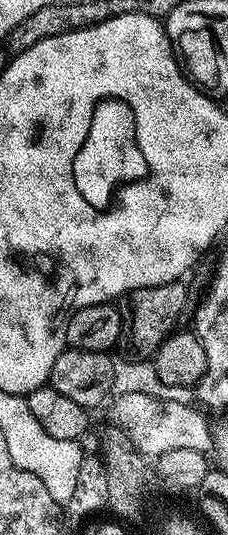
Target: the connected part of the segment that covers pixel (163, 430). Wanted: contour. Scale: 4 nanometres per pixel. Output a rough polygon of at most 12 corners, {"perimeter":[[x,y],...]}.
{"perimeter":[[119,394],[114,422],[148,452],[209,453],[212,432],[194,407]]}

